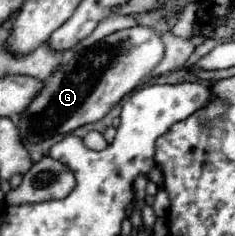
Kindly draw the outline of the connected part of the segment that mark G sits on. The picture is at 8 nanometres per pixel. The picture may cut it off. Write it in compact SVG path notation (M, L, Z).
M149 26L117 30L101 42L81 48L73 60L51 74L45 88L19 118L19 132L27 144L47 140L55 134L67 134L83 124L101 120L123 96L135 90L161 62L165 46L161 34Z

